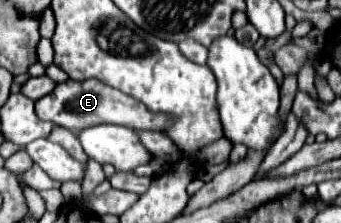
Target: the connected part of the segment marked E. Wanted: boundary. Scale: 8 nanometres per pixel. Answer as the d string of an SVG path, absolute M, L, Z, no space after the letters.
M68 79L64 83L58 83L52 93L36 101L36 115L44 121L52 121L54 125L66 127L72 133L80 133L82 129L94 125L122 125L136 131L164 131L174 123L172 115L152 113L130 95L120 93L118 89L108 87L98 79L86 79L86 81Z

